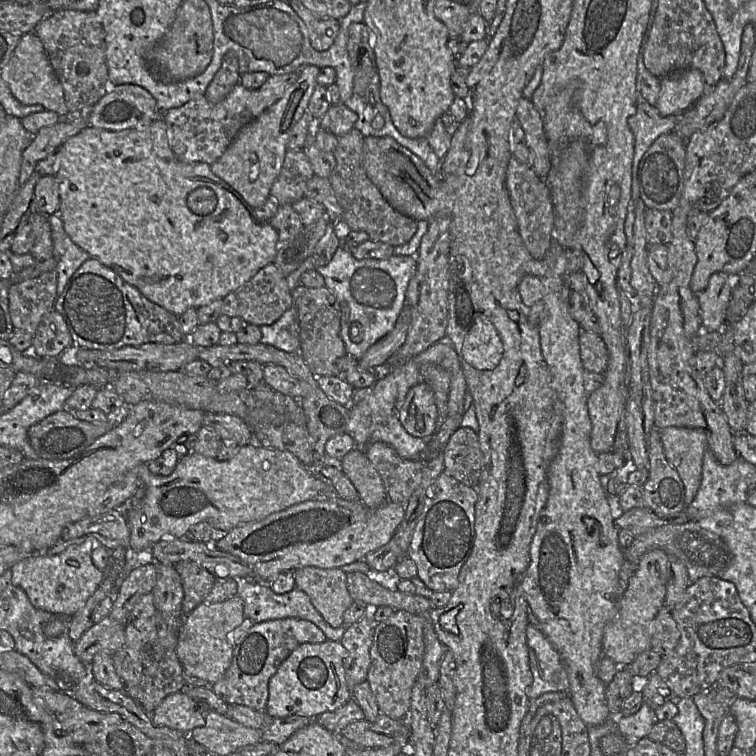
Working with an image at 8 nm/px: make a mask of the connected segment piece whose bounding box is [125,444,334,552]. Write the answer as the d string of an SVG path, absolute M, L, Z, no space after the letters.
M250 444L239 447L235 455L225 461L192 452L180 458L169 475L153 474L146 463L133 468L133 474L137 474L138 488L142 487L145 493L139 504L127 510L125 515L130 529L130 552L148 552L151 545L162 538L181 538L189 532L192 525L199 522L208 522L216 533L226 533L235 526L262 520L295 504L307 500L328 499L334 490L333 486L317 477L293 453Z

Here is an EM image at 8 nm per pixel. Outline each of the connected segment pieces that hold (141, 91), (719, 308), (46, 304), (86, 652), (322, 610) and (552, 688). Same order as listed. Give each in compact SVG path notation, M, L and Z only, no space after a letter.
M135 84L110 86L107 93L90 109L88 125L110 131L144 129L157 117L156 100L144 88Z
M716 272L706 289L698 295L702 330L717 332L726 323L726 310L733 291L733 279L724 272Z
M49 271L24 281L9 283L9 313L14 328L34 335L46 313L53 309L57 299L57 272Z
M109 616L95 623L74 644L74 653L86 666L90 666L94 656L99 652L106 652L112 656L114 652L125 647L125 626L112 620Z
M303 567L294 571L296 587L304 591L315 609L333 628L341 627L344 612L354 602L341 568Z
M529 624L526 638L533 675L532 684L527 688L527 697L532 700L545 693L568 692L569 680L564 663L539 627Z

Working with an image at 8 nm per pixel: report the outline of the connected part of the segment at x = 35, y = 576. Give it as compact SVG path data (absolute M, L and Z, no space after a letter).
M87 536L83 542L57 554L33 553L11 568L12 583L27 594L34 607L71 618L83 608L104 578L104 571L92 561L92 550L97 543L94 537Z

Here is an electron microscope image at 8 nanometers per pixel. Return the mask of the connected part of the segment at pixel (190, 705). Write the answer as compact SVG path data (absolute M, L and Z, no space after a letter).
M182 691L172 693L162 700L162 702L152 711L152 723L157 727L168 727L189 736L190 732L205 724L204 707L188 697Z

